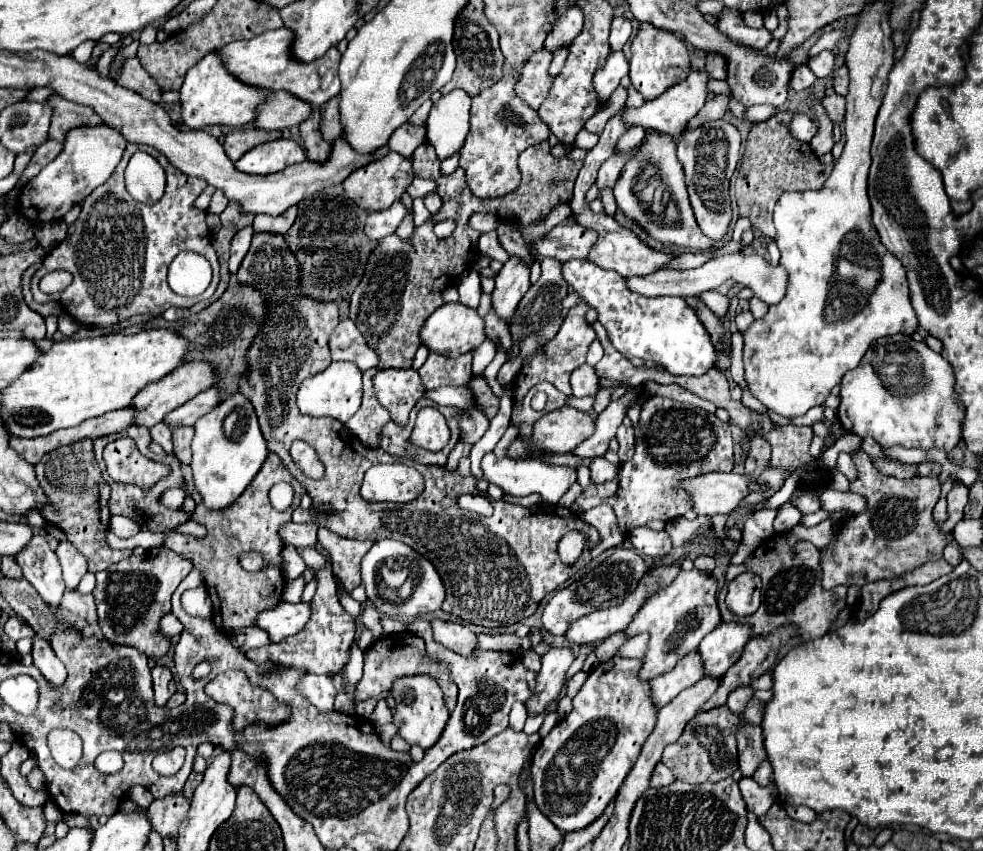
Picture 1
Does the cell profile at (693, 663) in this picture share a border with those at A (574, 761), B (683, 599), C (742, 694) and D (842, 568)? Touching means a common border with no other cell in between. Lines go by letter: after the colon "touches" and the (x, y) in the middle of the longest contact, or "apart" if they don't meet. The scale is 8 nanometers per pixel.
A: touches (651, 696)
B: touches (675, 664)
C: apart
D: apart

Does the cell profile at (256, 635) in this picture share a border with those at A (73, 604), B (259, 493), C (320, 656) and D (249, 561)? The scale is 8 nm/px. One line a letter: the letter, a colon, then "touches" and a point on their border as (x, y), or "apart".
A: apart
B: touches (243, 629)
C: touches (258, 647)
D: apart

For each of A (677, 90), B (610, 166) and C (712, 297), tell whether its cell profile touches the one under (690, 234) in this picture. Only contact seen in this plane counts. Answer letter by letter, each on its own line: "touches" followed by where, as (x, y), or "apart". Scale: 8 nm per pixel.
A: touches (670, 136)
B: touches (624, 167)
C: apart

